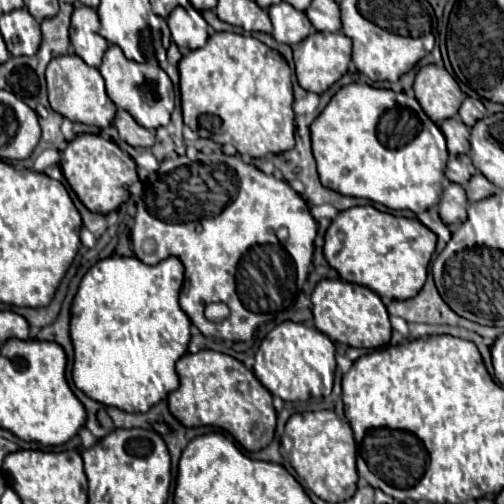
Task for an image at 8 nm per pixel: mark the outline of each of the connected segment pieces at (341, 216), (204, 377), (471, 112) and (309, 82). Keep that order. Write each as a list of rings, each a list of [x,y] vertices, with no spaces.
[[[367,206],[339,212],[325,234],[325,258],[345,282],[367,286],[379,296],[407,300],[419,294],[427,278],[427,266],[435,252],[437,236],[419,220],[399,218]]]
[[[201,350],[197,354],[185,354],[177,362],[177,374],[181,378],[181,386],[169,394],[167,402],[171,414],[183,426],[223,428],[247,452],[257,452],[271,442],[275,432],[273,396],[239,360],[221,352]]]
[[[467,97],[462,102],[458,113],[466,126],[473,127],[476,122],[485,117],[486,108],[479,98]]]
[[[313,32],[293,50],[293,60],[299,86],[321,94],[347,72],[351,62],[351,40],[343,32]]]

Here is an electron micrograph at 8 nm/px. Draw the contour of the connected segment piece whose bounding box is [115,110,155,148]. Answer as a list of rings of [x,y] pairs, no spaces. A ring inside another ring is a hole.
[[[117,110],[115,128],[117,128],[121,140],[125,140],[129,146],[149,148],[149,146],[153,146],[153,142],[155,142],[155,136],[153,136],[147,128],[139,126],[139,124],[133,120],[133,116],[131,116],[129,112],[125,112],[125,110]]]

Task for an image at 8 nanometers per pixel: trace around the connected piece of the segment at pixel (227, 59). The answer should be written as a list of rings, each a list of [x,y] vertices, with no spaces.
[[[215,32],[209,36],[203,48],[191,50],[181,58],[179,76],[181,76],[179,90],[181,90],[183,120],[201,138],[215,140],[215,122],[217,122],[217,138],[225,140],[221,144],[227,144],[231,140],[239,154],[249,154],[251,158],[279,154],[295,146],[291,70],[285,58],[277,50],[271,50],[269,46],[251,36],[235,32]]]

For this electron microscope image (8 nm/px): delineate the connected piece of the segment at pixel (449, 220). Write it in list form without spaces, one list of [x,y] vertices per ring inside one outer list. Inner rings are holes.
[[[449,182],[443,188],[437,208],[445,224],[455,224],[455,226],[463,224],[467,220],[467,196],[465,196],[463,186]]]

